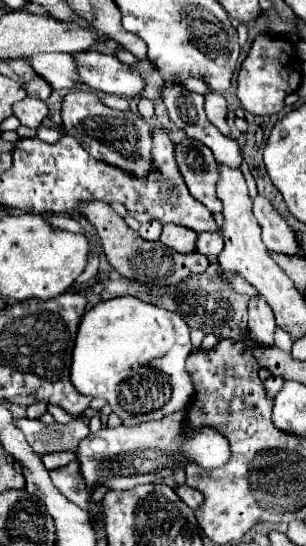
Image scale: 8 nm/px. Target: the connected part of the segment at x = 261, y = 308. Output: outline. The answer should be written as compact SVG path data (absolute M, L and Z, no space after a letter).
M263 297L249 299L249 333L261 345L273 345L273 333L277 329L275 317Z

